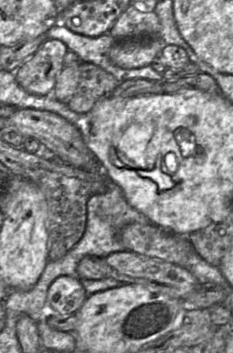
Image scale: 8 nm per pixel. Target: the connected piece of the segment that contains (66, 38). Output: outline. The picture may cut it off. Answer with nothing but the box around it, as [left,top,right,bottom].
[45,22,167,82]

